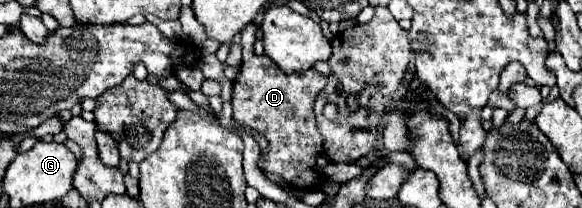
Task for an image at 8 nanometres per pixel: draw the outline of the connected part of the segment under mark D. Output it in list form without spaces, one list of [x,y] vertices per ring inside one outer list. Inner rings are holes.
[[[247,25],[241,31],[243,43],[243,65],[233,83],[233,117],[257,131],[261,131],[267,141],[269,149],[267,155],[261,159],[261,169],[281,175],[287,183],[301,189],[311,189],[315,181],[321,177],[323,167],[329,163],[323,149],[323,137],[315,129],[315,115],[313,115],[313,101],[317,93],[325,87],[325,75],[317,73],[315,69],[307,69],[305,73],[279,73],[273,61],[265,55],[253,53],[255,43],[255,25]],[[271,67],[277,73],[267,73]]]

